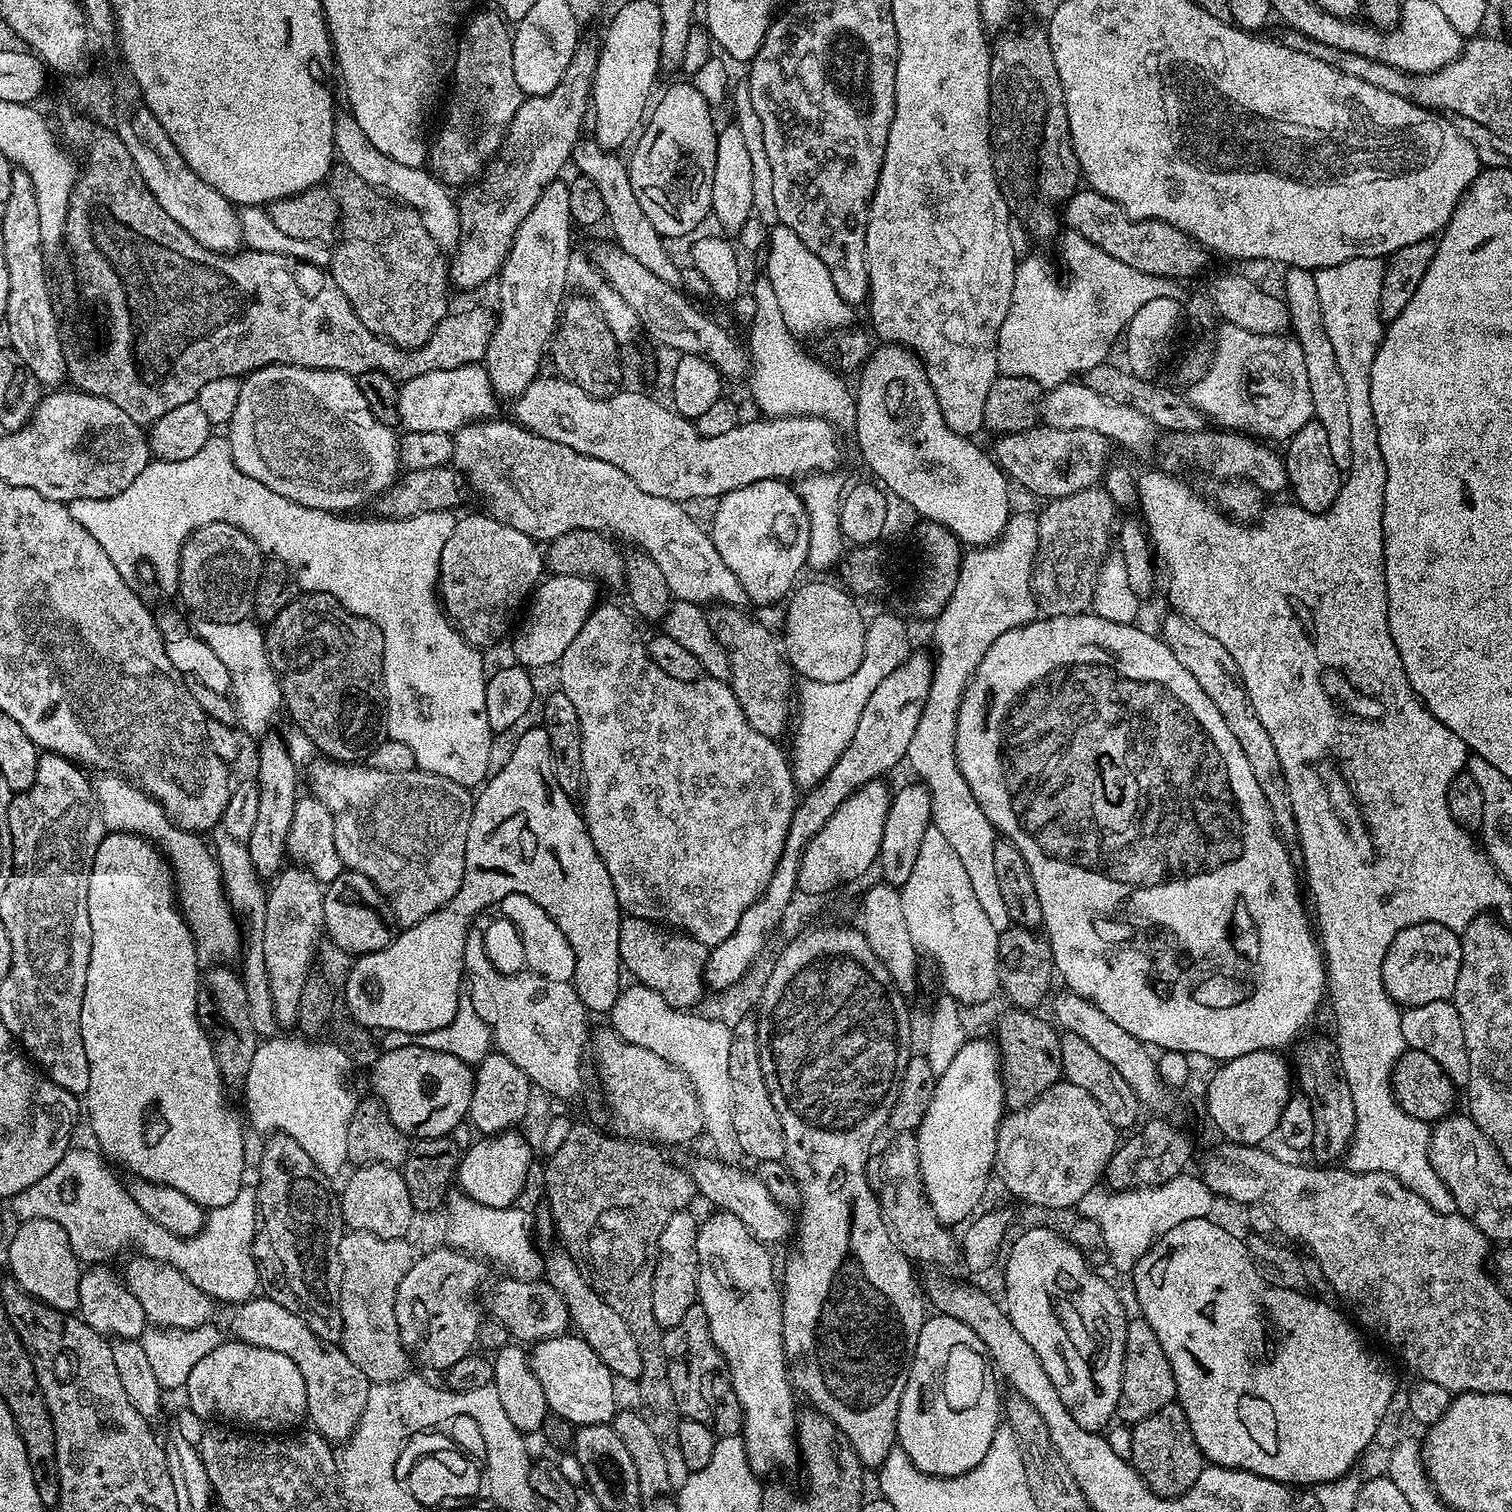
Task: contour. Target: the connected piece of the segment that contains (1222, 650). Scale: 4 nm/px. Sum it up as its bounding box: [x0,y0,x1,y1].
[1160,612,1296,840]

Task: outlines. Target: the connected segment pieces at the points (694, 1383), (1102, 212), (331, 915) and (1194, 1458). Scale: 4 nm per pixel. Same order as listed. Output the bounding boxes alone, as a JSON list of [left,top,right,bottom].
[[664,1302,744,1437],[1062,186,1209,282],[324,870,398,954],[1130,1403,1206,1500]]

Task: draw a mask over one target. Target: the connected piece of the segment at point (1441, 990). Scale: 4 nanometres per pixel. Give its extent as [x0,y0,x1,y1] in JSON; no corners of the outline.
[1382,922,1462,1008]

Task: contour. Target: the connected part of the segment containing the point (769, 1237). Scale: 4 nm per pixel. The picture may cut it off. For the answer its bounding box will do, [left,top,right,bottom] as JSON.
[690,1156,794,1246]

